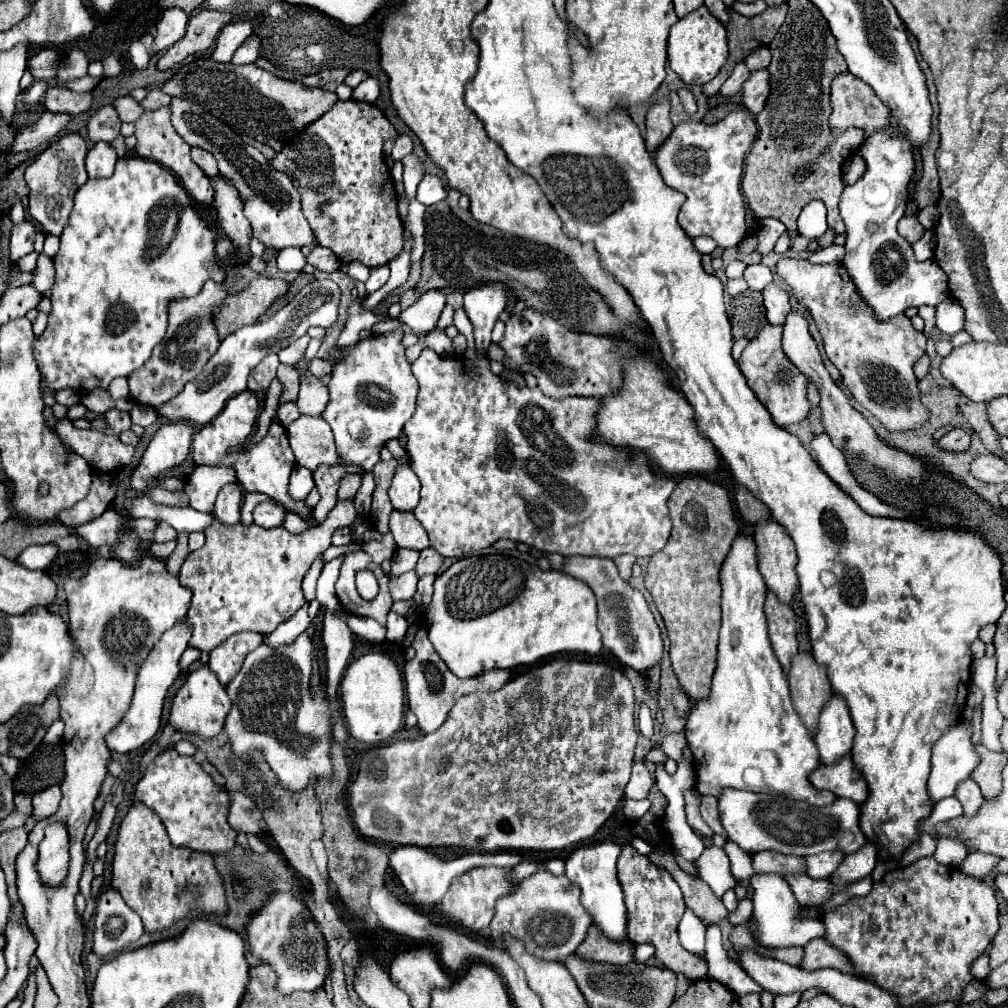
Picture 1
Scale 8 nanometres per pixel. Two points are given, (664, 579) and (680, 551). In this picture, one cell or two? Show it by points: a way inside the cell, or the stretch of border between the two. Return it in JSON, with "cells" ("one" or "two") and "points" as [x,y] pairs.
{"cells":"one","points":[[673,562]]}

